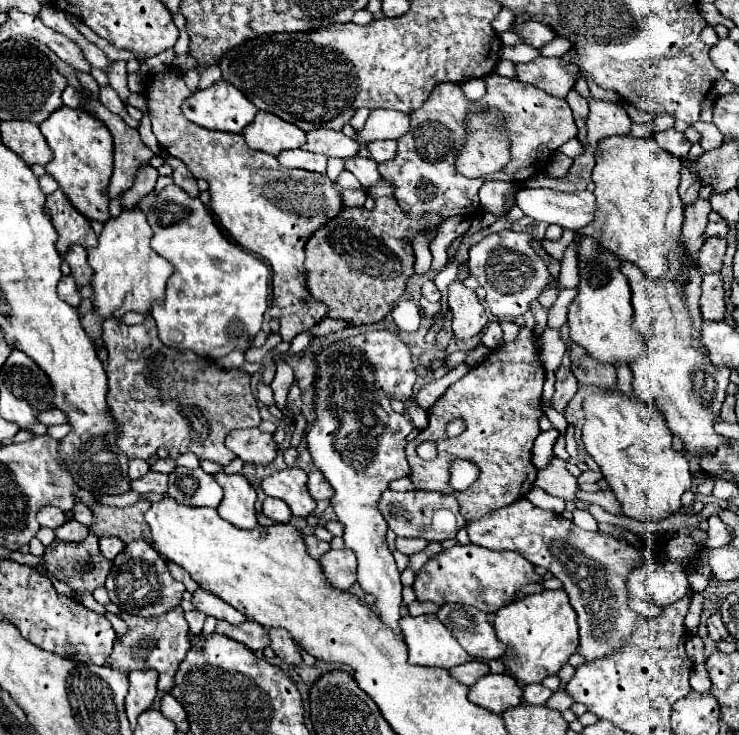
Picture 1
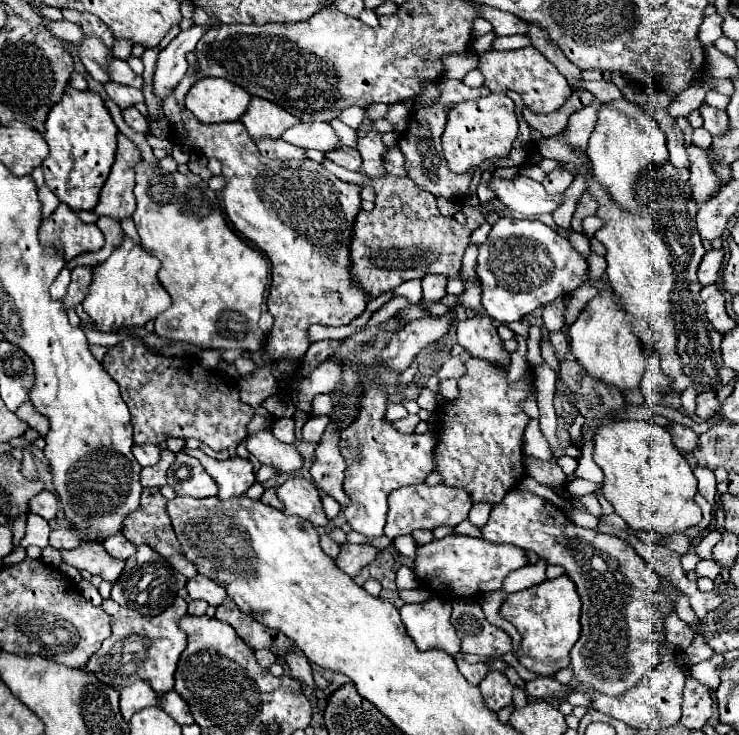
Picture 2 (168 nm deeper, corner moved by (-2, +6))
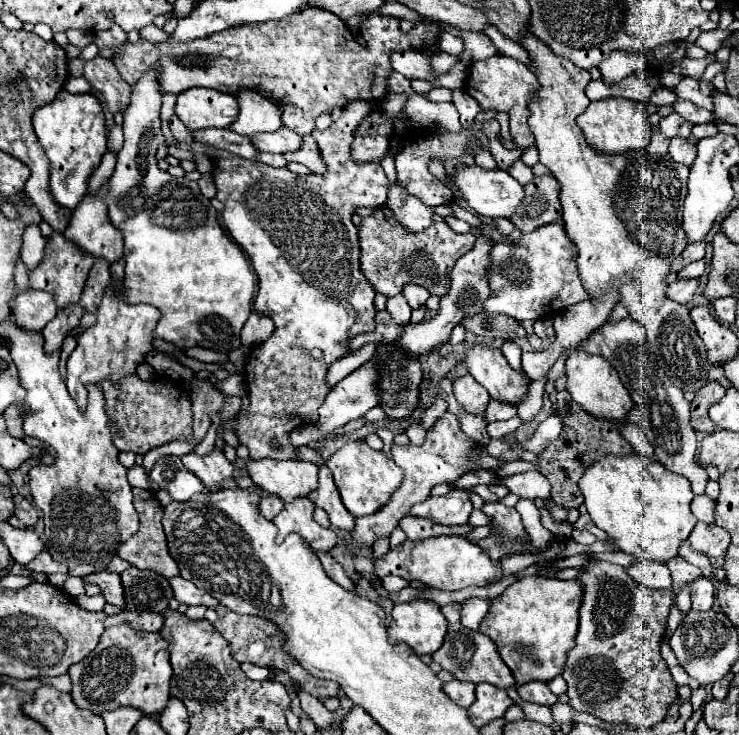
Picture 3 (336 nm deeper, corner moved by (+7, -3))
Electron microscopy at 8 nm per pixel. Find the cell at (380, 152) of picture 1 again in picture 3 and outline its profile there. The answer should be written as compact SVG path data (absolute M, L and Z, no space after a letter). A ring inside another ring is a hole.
M399 182L389 184L387 206L393 210L395 218L411 232L411 230L425 230L433 224L435 212L431 206L419 202L419 198L407 194Z

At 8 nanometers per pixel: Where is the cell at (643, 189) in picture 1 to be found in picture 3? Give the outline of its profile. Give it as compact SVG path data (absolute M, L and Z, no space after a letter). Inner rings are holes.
M605 98L599 102L591 102L587 110L577 118L577 124L583 130L583 136L595 152L601 154L625 154L625 152L637 152L649 146L649 122L647 122L647 110L641 102L633 102L627 98Z

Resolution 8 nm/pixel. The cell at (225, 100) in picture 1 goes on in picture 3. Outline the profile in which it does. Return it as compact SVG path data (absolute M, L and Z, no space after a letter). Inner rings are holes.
M191 88L179 94L175 114L189 130L229 128L239 114L239 104L233 94L211 88Z

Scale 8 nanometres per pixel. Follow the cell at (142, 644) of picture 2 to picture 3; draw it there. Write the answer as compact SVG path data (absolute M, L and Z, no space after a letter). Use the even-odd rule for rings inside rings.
M129 622L109 626L93 652L89 652L81 662L69 668L73 682L73 702L79 708L87 708L95 714L115 710L119 706L133 706L145 714L159 714L169 700L169 642L161 632L135 630Z

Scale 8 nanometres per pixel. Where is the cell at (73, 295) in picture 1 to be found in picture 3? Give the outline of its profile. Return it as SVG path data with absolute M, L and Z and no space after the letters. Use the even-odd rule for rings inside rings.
M29 290L27 294L17 296L13 306L15 322L27 330L41 330L57 314L55 298L43 290Z

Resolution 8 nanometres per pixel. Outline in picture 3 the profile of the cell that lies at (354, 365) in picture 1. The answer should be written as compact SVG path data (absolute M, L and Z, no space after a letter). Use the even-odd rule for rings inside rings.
M347 440L327 460L327 466L333 472L333 478L335 478L335 484L339 488L345 508L353 516L367 516L381 510L391 500L391 494L403 482L403 468L397 466L397 462L391 456L387 456L383 450L381 452L373 450L363 440Z

